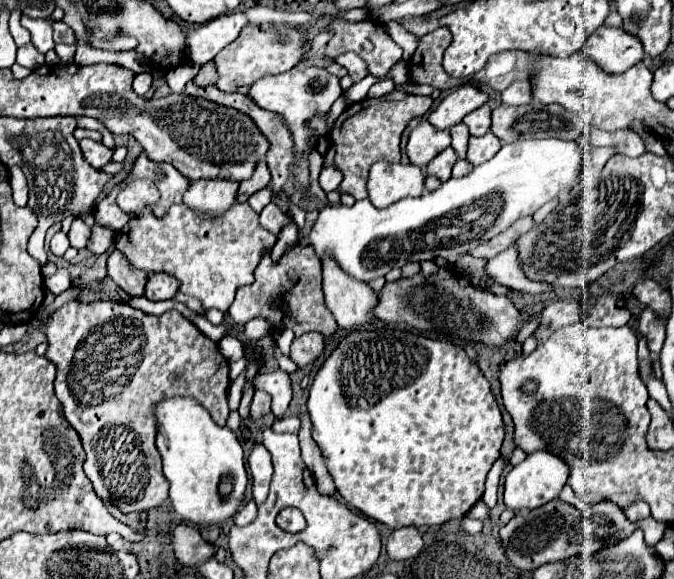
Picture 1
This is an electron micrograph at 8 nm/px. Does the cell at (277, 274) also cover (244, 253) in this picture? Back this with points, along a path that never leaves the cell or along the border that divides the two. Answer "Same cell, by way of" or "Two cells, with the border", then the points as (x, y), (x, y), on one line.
Two cells, with the border (226, 314), (234, 303), (238, 290), (255, 282), (255, 271), (258, 269), (263, 255), (266, 252), (270, 252)

